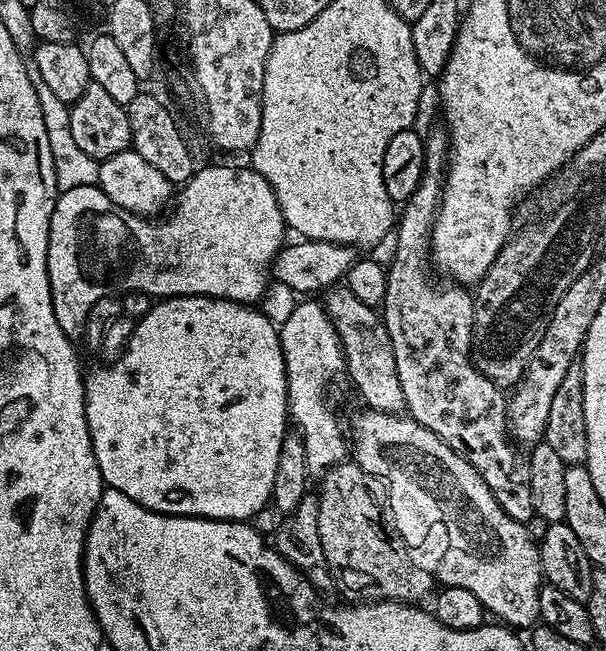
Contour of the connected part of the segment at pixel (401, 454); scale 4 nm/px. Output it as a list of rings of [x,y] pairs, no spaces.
[[[364,410],[356,420],[356,429],[351,429],[350,440],[354,445],[354,462],[362,470],[380,477],[388,489],[388,505],[392,508],[392,523],[404,539],[414,566],[422,566],[432,575],[433,581],[444,586],[462,586],[470,590],[482,602],[485,613],[492,612],[497,621],[513,629],[531,629],[540,619],[538,598],[542,587],[540,549],[537,541],[510,514],[498,506],[494,494],[482,482],[482,478],[438,434],[426,430],[407,414],[373,412]]]

